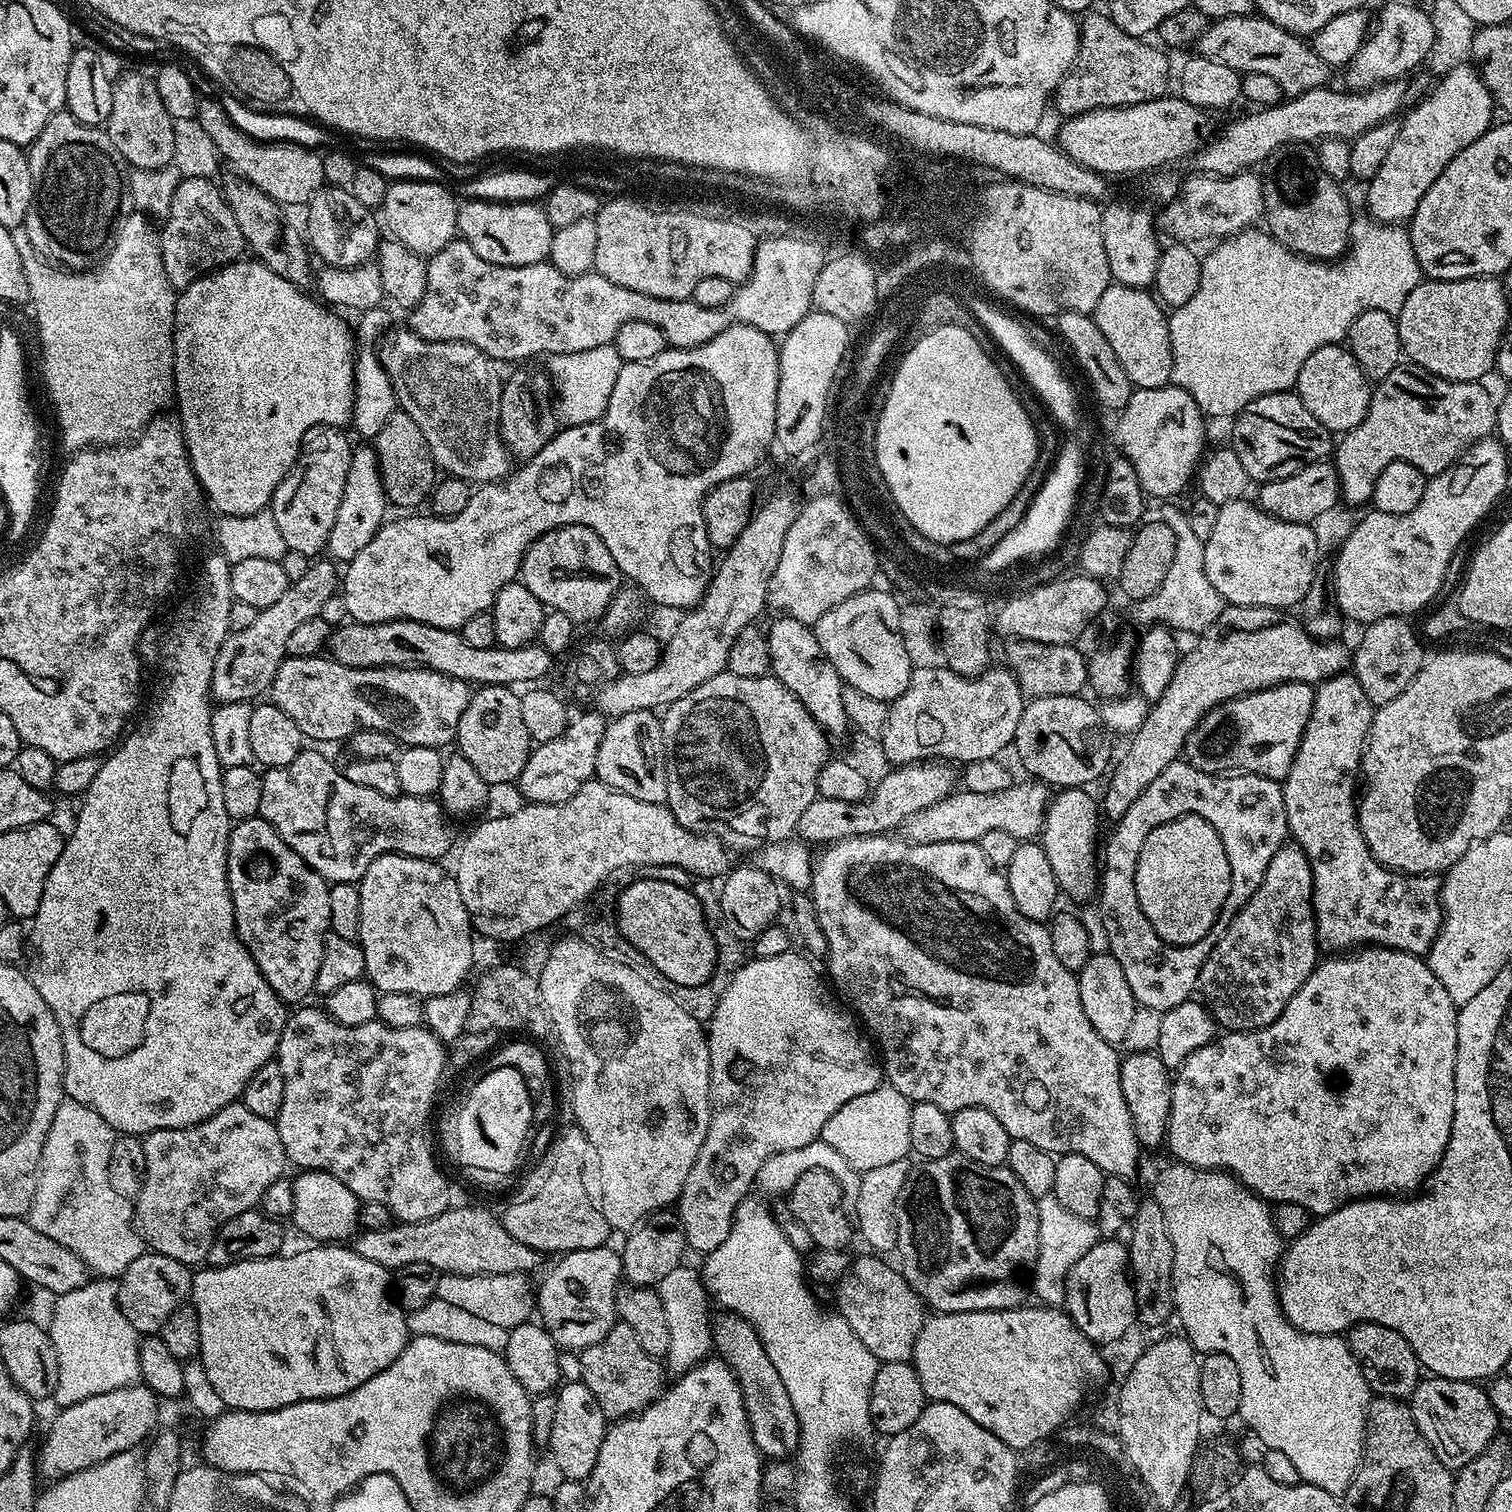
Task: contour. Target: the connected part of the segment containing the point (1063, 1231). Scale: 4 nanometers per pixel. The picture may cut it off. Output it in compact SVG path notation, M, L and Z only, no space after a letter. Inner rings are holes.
M1041 1196L1037 1199L1038 1210L1038 1250L1036 1258L1030 1268L1030 1292L1037 1296L1039 1303L1044 1306L1063 1305L1066 1294L1066 1278L1070 1270L1074 1270L1074 1262L1090 1250L1097 1240L1101 1239L1093 1221L1078 1218L1078 1214L1070 1214L1056 1196Z

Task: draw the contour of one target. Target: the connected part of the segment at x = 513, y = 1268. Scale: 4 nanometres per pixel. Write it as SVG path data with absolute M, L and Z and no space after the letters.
M452 1206L426 1222L396 1222L390 1228L364 1230L351 1241L350 1247L353 1252L362 1254L362 1258L378 1262L378 1266L389 1270L422 1262L429 1264L437 1273L450 1276L532 1274L542 1260L542 1253L526 1246L526 1242L518 1242L518 1238L513 1238L506 1230L503 1219L484 1207Z

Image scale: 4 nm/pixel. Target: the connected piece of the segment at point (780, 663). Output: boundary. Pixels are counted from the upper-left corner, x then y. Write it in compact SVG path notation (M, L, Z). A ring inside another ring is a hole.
M783 614L775 618L777 620L766 628L772 659L771 675L782 681L800 699L802 706L810 710L810 714L829 737L836 738L844 731L849 731L846 710L842 708L842 690L845 683L840 679L838 670L834 670L830 658L822 654L822 646L818 646L815 631L809 625L798 622L798 618L790 618Z

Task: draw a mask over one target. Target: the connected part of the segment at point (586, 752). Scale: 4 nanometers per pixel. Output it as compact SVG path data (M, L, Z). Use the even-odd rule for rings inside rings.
M599 711L584 712L581 716L573 715L566 731L558 738L545 744L536 744L528 753L528 761L522 770L518 787L529 804L557 804L566 802L596 774L598 746L602 742L602 734L606 723Z

